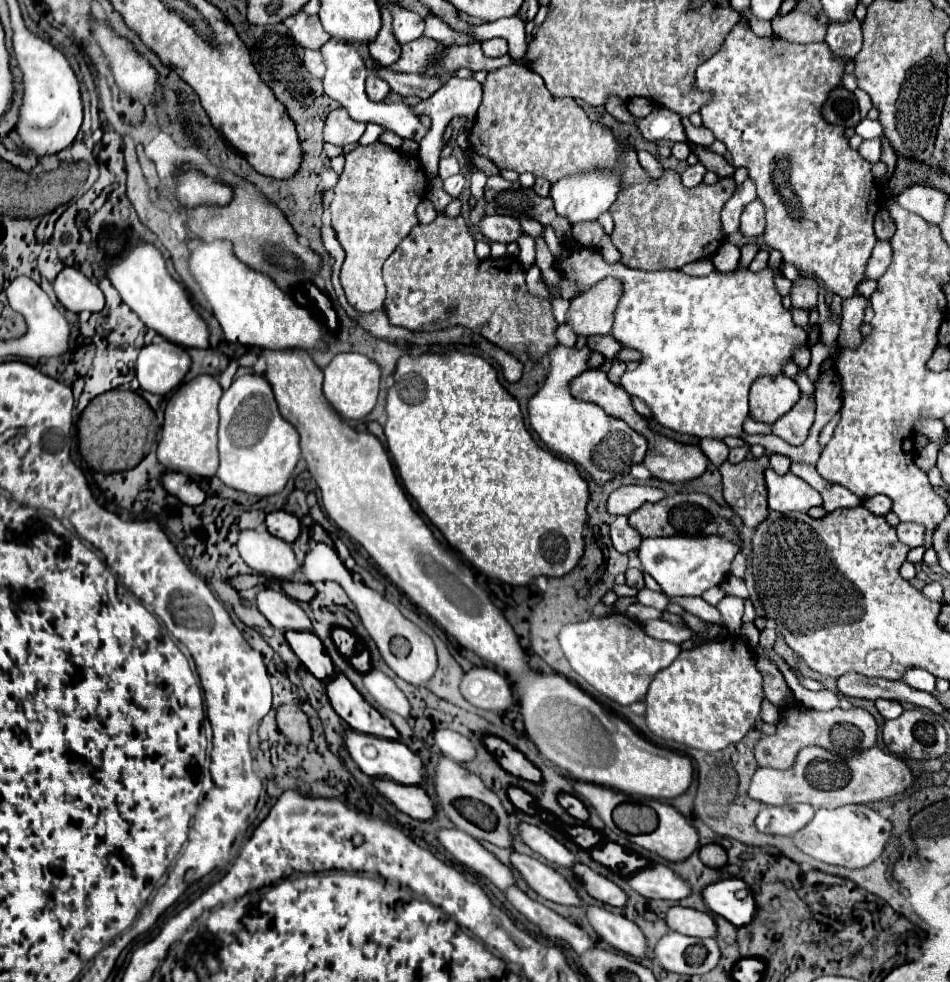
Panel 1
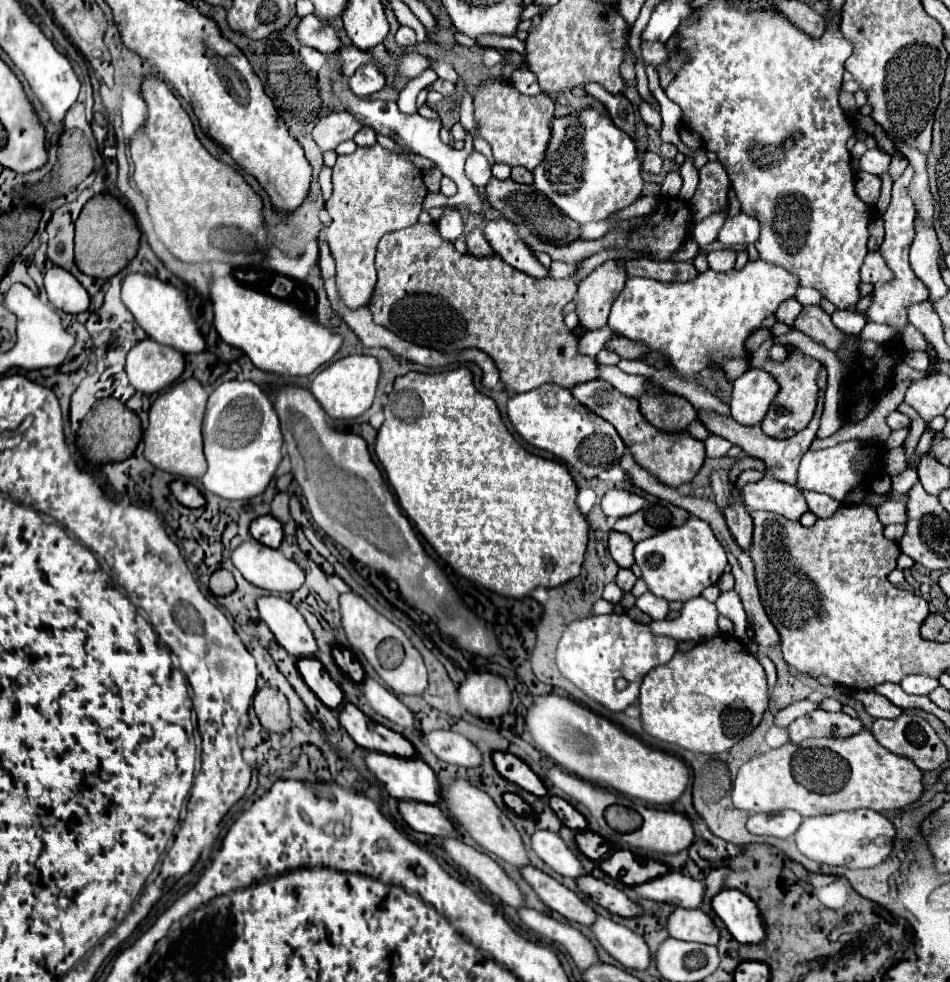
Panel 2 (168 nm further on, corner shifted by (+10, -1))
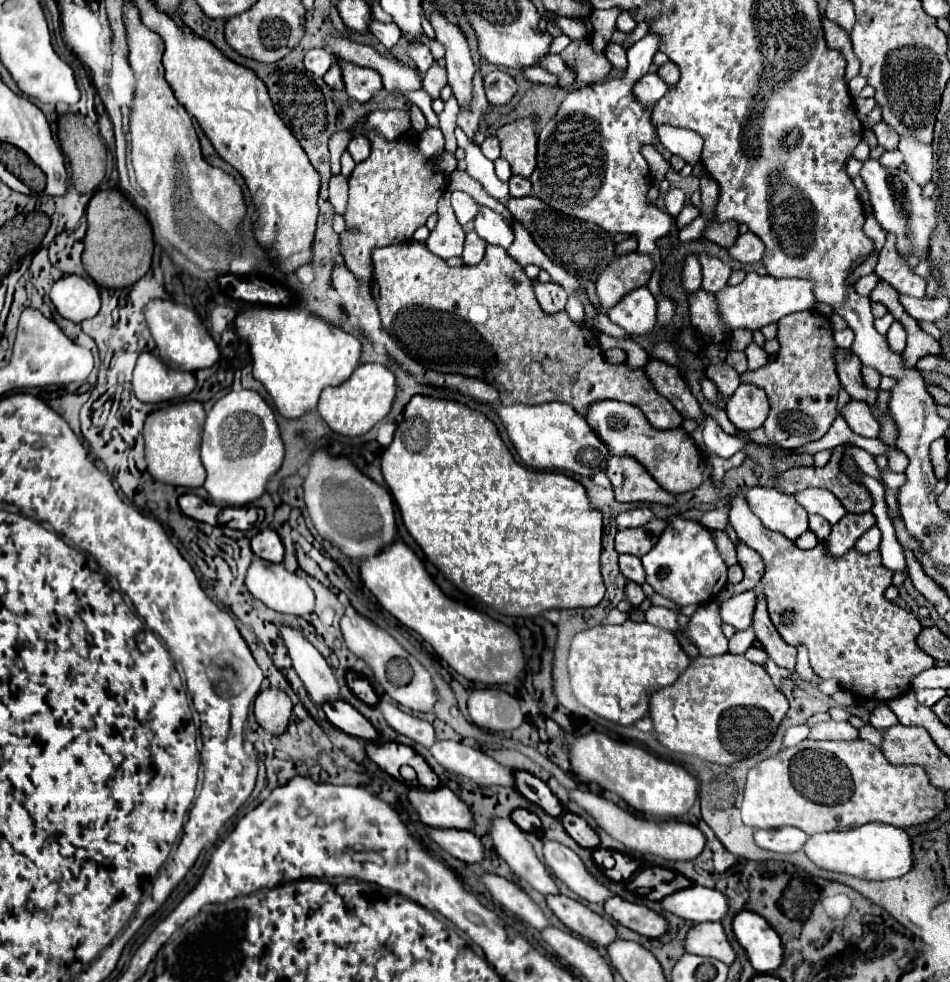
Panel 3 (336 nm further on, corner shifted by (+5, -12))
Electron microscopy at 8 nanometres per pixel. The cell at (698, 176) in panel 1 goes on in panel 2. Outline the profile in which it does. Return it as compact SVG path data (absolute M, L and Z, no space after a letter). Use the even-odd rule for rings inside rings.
M677 171L667 173L665 175L665 181L661 185L661 195L675 199L679 195L679 191L681 191L681 175Z

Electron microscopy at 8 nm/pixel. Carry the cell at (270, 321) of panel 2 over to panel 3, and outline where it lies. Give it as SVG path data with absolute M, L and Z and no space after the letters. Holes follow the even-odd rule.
M248 308L232 322L234 334L248 344L254 378L264 384L278 412L300 418L312 410L326 386L342 384L358 366L360 342L326 320L298 308Z

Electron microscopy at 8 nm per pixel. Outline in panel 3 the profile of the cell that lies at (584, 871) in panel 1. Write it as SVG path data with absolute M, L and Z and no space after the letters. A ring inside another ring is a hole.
M612 896L610 900L606 900L604 910L608 916L612 916L622 926L638 934L644 934L648 938L658 938L668 930L668 924L660 914L656 914L654 910L646 906L622 900L620 896Z

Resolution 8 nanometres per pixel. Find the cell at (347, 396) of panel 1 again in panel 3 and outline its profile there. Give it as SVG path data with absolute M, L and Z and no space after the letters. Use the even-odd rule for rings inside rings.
M360 364L354 370L354 376L350 376L350 380L342 382L338 388L326 388L326 392L322 392L318 412L334 432L352 438L362 436L390 412L394 392L396 392L394 374L386 366Z

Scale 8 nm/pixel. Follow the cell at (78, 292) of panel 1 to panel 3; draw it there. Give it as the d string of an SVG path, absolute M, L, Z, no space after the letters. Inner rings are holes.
M82 276L60 278L50 292L50 300L62 318L82 322L100 310L100 292L96 282Z

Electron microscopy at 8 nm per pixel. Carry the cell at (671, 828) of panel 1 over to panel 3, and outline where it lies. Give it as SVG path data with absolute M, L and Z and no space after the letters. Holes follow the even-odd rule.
M580 788L568 790L568 796L578 806L582 806L596 820L596 824L602 830L606 830L614 840L622 842L626 848L630 848L634 852L654 854L654 856L660 856L664 860L694 860L702 852L702 848L706 844L704 834L696 826L692 826L692 824L674 822L674 820L668 820L668 822L652 822L652 820L636 818L634 814L630 814L630 812L622 810L620 806L616 806L614 802L610 802L610 800L606 800L602 796L596 796L592 792L580 790Z

